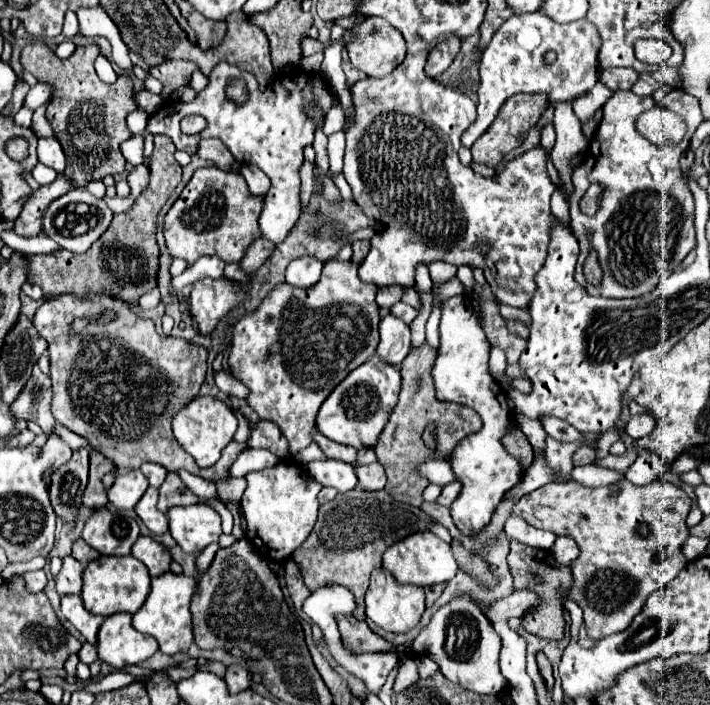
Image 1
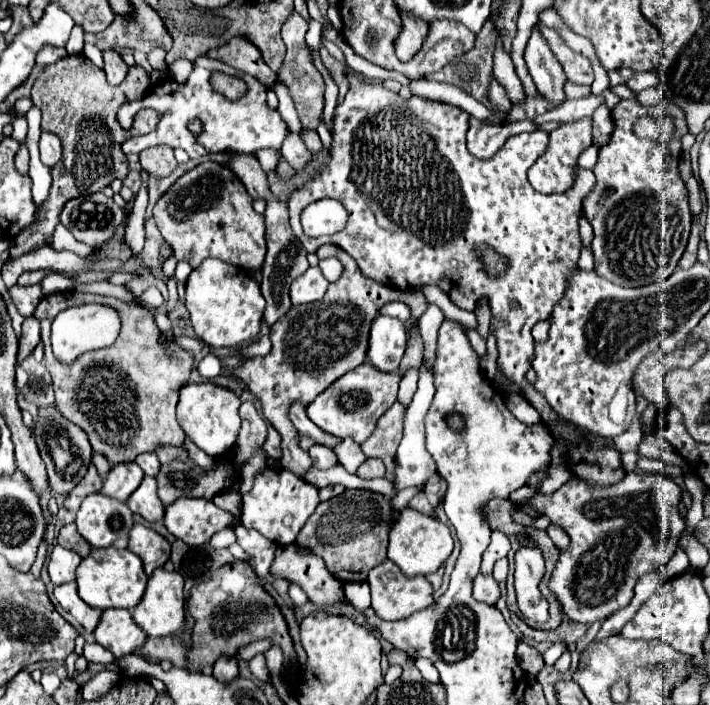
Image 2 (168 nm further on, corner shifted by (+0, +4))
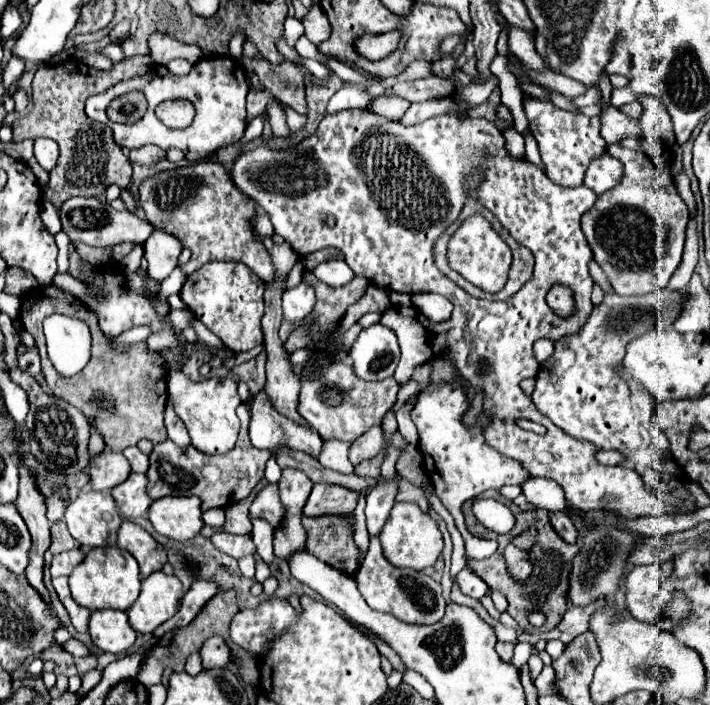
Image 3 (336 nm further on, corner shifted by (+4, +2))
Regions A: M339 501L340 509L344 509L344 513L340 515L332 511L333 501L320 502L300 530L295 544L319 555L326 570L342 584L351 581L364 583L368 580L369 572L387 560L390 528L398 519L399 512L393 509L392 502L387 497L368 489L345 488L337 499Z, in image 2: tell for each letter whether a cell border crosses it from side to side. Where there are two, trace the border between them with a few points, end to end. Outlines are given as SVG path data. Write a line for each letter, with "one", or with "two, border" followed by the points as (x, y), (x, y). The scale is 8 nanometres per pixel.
A: one

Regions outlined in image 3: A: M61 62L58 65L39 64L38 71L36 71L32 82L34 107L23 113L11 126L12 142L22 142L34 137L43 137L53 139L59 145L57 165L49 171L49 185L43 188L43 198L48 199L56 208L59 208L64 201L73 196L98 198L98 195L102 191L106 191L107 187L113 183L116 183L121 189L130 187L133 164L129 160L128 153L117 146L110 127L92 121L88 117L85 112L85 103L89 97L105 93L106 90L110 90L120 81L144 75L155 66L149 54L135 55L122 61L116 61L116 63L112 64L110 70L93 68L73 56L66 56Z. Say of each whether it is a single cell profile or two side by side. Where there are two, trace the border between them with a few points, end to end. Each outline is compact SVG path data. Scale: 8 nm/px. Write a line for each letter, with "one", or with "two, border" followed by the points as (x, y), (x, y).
A: one

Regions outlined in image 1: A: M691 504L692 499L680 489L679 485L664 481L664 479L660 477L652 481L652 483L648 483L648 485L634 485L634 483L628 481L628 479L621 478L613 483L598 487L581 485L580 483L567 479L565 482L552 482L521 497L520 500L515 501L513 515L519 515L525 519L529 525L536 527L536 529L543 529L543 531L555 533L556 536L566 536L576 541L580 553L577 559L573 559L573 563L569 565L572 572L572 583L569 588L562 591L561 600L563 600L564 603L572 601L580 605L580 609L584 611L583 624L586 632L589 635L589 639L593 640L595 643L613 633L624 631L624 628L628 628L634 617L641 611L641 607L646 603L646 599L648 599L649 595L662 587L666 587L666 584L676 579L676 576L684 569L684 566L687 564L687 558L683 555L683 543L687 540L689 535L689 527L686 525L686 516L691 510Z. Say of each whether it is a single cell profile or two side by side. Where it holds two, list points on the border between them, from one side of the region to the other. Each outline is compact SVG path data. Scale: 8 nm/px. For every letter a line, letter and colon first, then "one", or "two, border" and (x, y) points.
A: one

